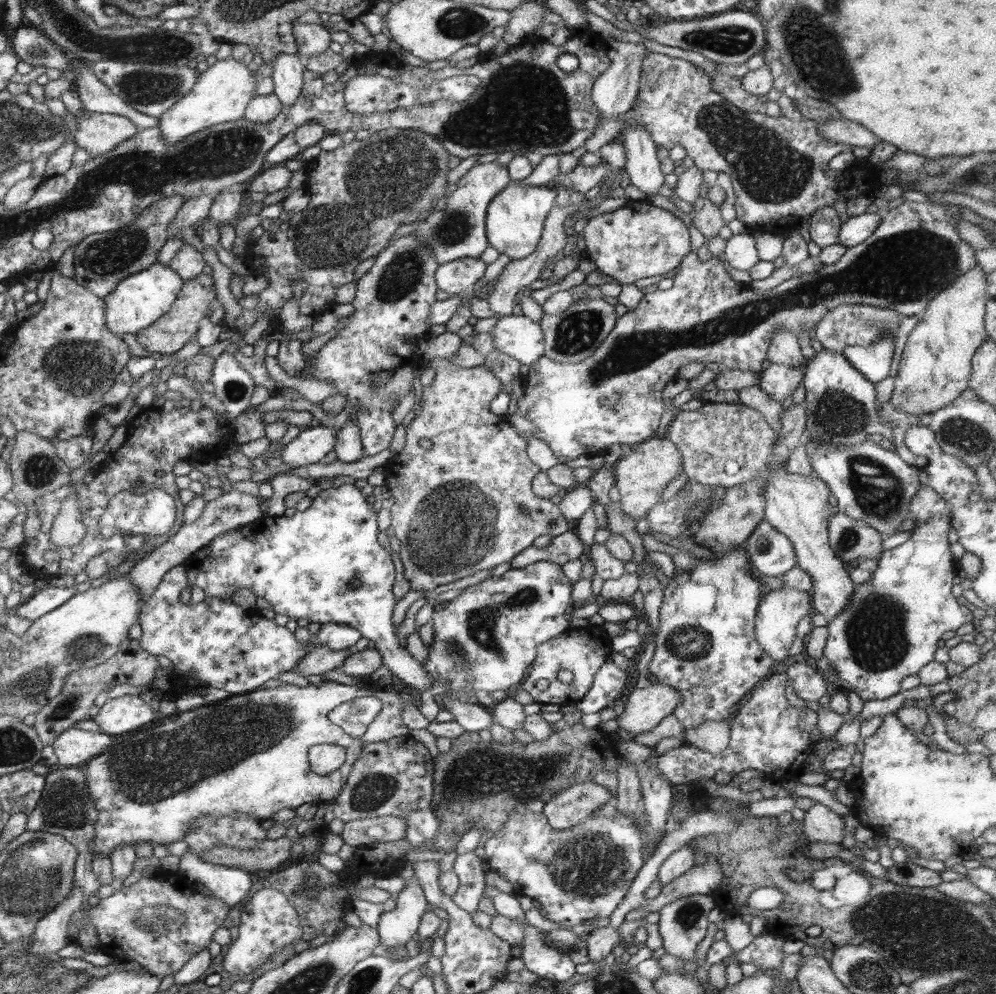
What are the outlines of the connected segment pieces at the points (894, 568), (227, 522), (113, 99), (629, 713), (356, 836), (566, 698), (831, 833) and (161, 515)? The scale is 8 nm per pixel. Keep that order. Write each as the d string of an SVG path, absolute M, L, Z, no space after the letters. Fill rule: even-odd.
M921 485L916 495L912 497L910 501L910 517L916 522L913 531L911 531L911 536L908 541L904 542L903 545L897 548L892 548L891 550L886 550L882 552L880 559L878 559L878 568L874 572L872 579L867 583L860 585L856 584L853 595L849 600L848 606L841 612L838 617L832 619L828 622L826 628L828 628L828 641L823 650L823 655L828 658L830 664L834 666L838 678L841 680L841 689L845 692L856 692L858 696L863 701L868 700L886 700L891 696L896 696L901 691L900 682L906 678L906 676L912 676L912 674L917 674L917 672L930 661L934 661L934 652L938 648L938 641L951 635L953 632L957 631L962 625L973 623L974 616L973 612L965 606L963 600L959 600L952 593L952 586L954 582L957 581L957 572L955 571L957 561L950 551L951 544L948 541L948 534L952 528L952 507L948 501L942 499L934 489L930 486Z
M234 488L230 492L226 492L226 494L223 493L216 500L206 503L198 521L184 524L168 542L164 542L162 547L150 552L146 558L135 564L134 568L128 573L133 583L141 590L142 605L156 590L161 578L174 566L183 565L184 561L190 559L194 553L208 545L216 536L238 529L238 527L262 517L265 514L264 510L265 507L261 506L257 498Z
M72 60L72 70L76 79L76 93L89 112L120 114L129 117L141 130L159 126L156 117L148 116L139 110L132 108L125 103L125 100L113 94L95 75L92 73L90 63L82 60Z
M658 682L630 692L623 712L616 716L619 728L631 734L650 732L664 720L681 701L677 690Z
M378 816L346 822L341 832L342 840L350 846L372 846L375 843L394 842L405 838L406 823L397 816Z
M591 625L584 628L569 628L557 638L539 644L536 650L536 658L532 661L530 670L520 686L534 697L535 702L566 706L576 705L583 699L583 696L586 696L587 690L594 682L595 674L606 662L606 656L613 654L610 641L601 637ZM562 668L573 672L574 678L571 683L562 683L556 677ZM542 678L550 680L550 684L545 690L535 687L536 682Z
M818 802L805 811L802 824L804 835L811 843L838 844L845 834L845 820Z
M162 489L140 494L134 490L122 492L114 496L110 507L106 508L105 516L102 516L102 536L106 536L106 532L114 532L114 528L130 528L128 532L146 532L149 537L168 535L176 524L176 507L177 498Z

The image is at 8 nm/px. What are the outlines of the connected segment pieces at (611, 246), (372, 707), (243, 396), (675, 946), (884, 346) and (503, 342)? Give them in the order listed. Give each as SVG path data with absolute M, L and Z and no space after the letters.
M630 198L625 205L621 206L615 211L606 212L599 214L596 217L592 217L588 220L584 230L582 230L582 236L584 236L584 242L586 244L586 247L582 251L583 257L587 257L588 259L593 260L598 271L602 272L602 274L606 274L606 276L611 276L614 281L619 283L621 286L626 284L635 285L636 281L648 278L648 276L660 276L660 274L668 274L668 272L679 266L679 264L682 262L682 259L691 252L690 233L688 233L688 227L686 224L681 219L676 217L672 212L652 205L650 201L646 202L646 200L644 200L643 203L640 203L640 201L634 202L633 199Z
M362 695L330 711L329 719L350 736L360 738L382 709L383 702L379 698Z
M224 351L215 359L211 381L214 385L213 394L226 407L232 420L242 416L242 412L252 406L250 400L254 392L254 380L232 353Z
M689 894L681 896L663 906L660 910L660 919L657 923L659 936L662 942L661 952L675 956L682 961L697 961L696 948L706 936L708 928L708 914L715 907L715 900L709 894Z
M887 332L874 344L846 346L841 352L854 369L861 372L870 382L876 384L890 376L896 334Z
M524 315L499 317L490 331L493 348L512 356L521 364L534 364L545 355L541 326Z

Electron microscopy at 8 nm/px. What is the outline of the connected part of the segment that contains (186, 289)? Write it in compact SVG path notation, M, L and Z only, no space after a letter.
M202 272L197 277L185 281L180 296L171 309L156 323L146 327L146 330L138 332L136 334L137 341L150 352L159 352L163 355L172 355L178 352L194 338L194 334L200 326L200 320L206 318L206 312L214 298L216 298L216 292L214 292L214 284L212 284L209 274Z

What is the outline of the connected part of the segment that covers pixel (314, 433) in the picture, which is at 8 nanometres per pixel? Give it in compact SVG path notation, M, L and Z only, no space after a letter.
M315 424L309 429L303 428L291 442L283 447L282 460L290 466L308 466L324 460L326 454L336 447L337 432L330 427Z

